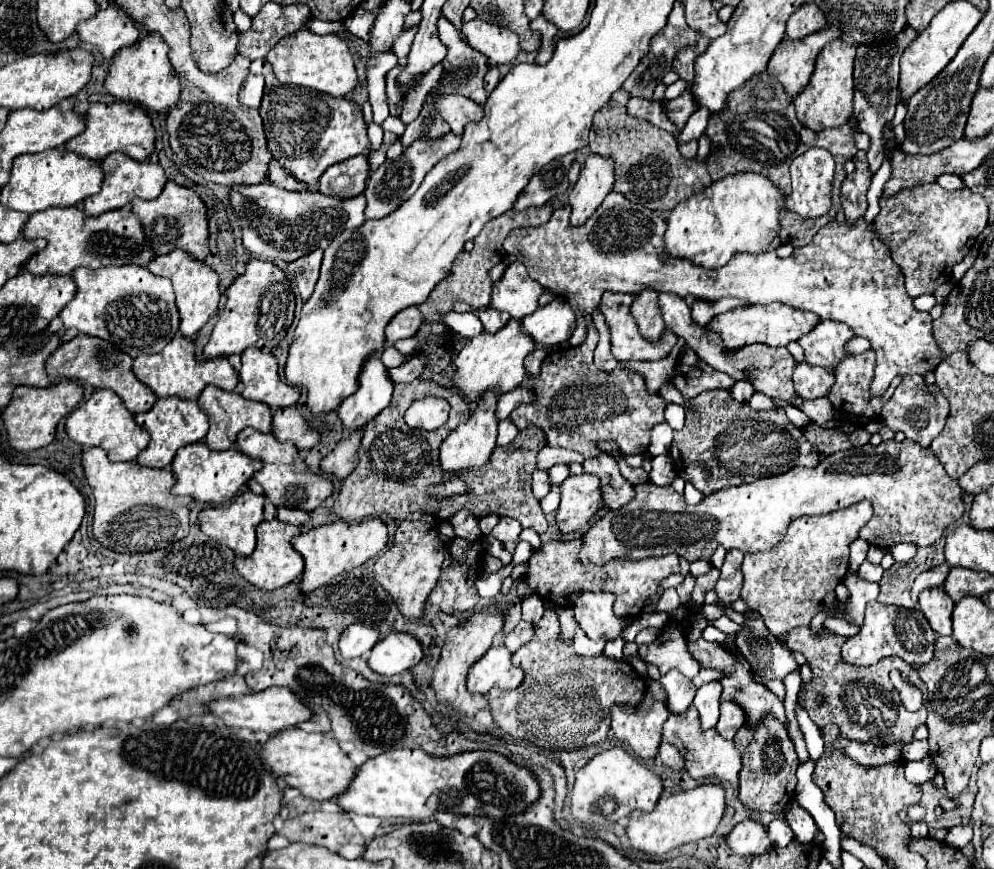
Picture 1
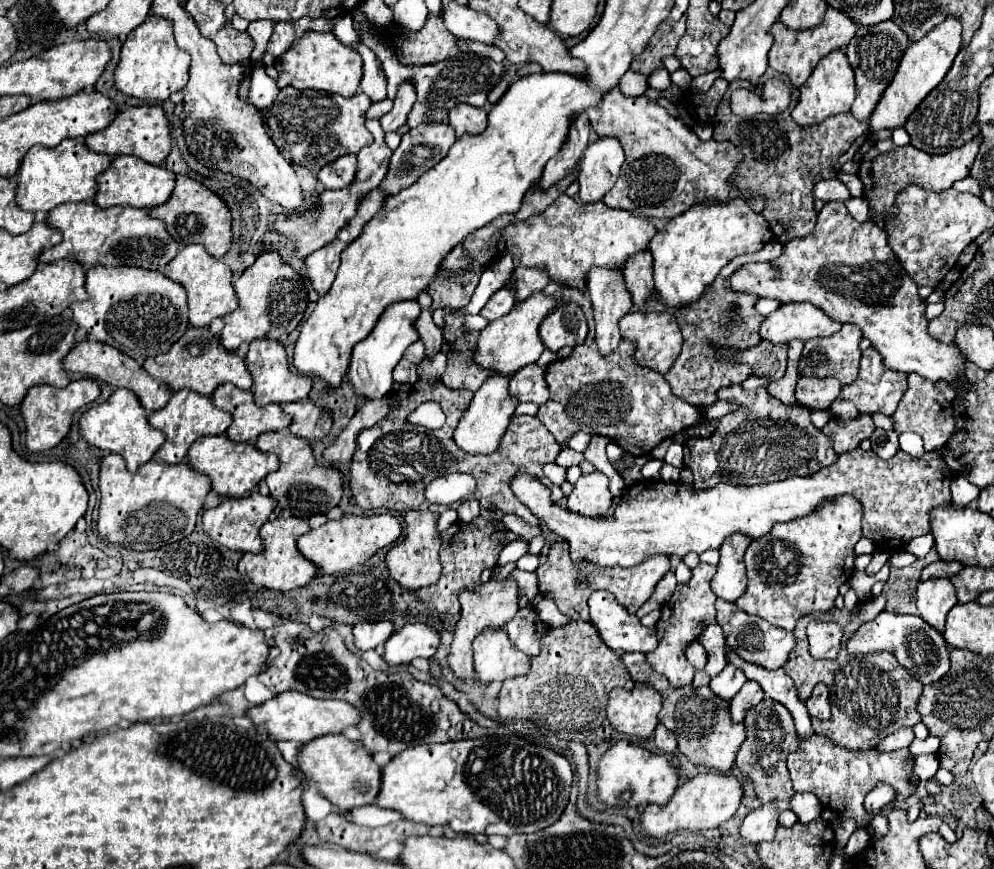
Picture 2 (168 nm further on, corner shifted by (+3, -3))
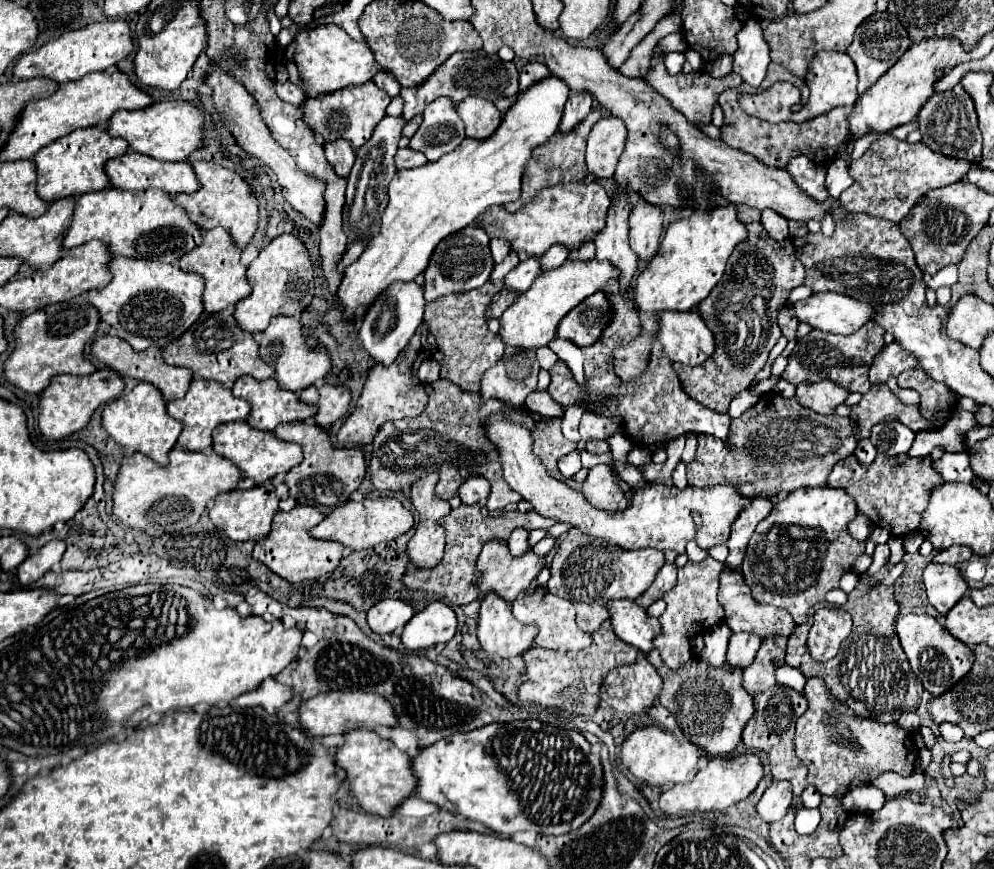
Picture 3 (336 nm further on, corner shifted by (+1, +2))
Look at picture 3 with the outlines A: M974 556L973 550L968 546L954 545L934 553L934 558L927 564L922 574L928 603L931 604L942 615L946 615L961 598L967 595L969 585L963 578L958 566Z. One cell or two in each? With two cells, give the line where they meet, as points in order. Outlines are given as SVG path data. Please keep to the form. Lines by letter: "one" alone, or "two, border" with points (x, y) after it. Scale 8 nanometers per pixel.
A: two, border (932, 561), (945, 563), (957, 566)

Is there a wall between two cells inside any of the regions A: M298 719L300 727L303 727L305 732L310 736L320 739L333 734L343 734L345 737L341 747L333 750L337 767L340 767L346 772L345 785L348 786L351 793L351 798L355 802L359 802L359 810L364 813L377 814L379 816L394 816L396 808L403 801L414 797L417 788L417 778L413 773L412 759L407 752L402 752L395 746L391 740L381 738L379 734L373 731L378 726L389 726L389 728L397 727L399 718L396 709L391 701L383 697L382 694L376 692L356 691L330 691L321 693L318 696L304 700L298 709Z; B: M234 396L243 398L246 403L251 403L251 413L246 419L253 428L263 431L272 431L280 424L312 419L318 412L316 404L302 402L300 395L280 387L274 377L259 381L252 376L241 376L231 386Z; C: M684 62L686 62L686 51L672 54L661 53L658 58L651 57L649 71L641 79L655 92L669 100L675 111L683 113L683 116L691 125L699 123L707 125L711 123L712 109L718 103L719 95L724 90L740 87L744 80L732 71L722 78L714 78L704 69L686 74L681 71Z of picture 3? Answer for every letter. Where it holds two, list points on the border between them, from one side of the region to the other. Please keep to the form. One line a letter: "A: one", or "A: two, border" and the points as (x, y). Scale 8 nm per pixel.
A: two, border (372, 731), (360, 727), (352, 729), (344, 735)
B: one
C: two, border (666, 54), (663, 58), (665, 68), (671, 73), (680, 71)

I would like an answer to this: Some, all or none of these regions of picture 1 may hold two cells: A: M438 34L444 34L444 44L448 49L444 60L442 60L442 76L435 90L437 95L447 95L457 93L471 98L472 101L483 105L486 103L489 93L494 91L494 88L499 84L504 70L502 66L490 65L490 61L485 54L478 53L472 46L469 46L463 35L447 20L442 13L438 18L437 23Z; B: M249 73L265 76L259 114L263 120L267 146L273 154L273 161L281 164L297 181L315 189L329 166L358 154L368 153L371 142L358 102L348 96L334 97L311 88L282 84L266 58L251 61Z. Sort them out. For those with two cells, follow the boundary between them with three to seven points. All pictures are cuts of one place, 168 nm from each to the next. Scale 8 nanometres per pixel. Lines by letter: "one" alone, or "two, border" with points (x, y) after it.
A: two, border (491, 65), (486, 70), (482, 81), (483, 87), (488, 93)
B: one

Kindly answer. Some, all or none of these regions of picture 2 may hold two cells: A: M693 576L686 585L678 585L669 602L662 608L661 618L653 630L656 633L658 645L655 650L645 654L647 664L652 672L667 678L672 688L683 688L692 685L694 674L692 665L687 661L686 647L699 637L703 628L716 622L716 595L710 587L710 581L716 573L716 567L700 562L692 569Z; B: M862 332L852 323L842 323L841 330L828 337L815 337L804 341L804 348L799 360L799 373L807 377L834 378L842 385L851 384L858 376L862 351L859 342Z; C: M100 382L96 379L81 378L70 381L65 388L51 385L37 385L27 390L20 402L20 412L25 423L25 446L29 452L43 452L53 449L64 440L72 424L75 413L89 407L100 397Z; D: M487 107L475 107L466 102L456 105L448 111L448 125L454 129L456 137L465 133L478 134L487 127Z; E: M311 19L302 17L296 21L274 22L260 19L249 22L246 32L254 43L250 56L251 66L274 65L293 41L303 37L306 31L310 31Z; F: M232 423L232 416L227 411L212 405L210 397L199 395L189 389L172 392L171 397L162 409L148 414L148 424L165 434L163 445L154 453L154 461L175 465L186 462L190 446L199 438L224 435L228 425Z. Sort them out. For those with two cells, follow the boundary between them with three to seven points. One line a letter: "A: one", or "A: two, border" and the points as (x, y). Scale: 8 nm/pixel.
A: one
B: one
C: one
D: one
E: two, border (274, 22), (271, 34), (261, 54), (262, 63)
F: one

